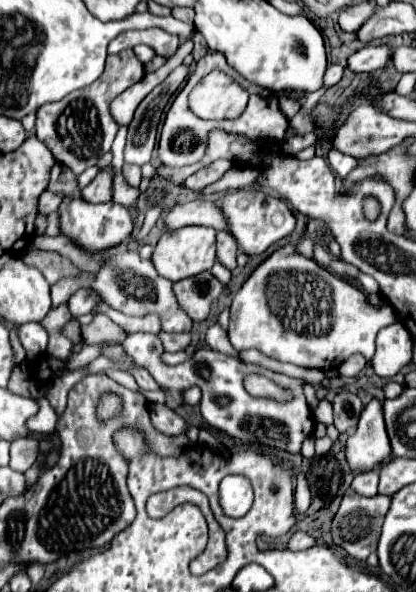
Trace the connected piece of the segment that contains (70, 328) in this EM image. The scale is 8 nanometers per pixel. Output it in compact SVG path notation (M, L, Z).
M71 317L71 319L63 325L61 333L63 333L69 341L73 341L75 345L85 347L85 341L83 341L83 335L81 335L81 325L79 325L79 319L77 319L77 317Z

